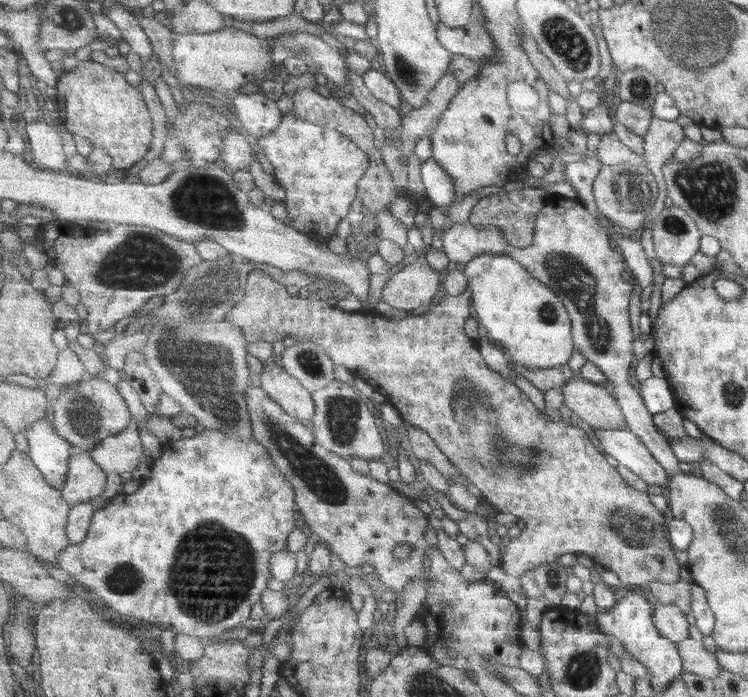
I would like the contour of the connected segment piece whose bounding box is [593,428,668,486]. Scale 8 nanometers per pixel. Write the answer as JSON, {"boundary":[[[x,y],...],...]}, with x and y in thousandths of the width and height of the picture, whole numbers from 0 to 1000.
{"boundary":[[[793,617],[807,648],[822,657],[828,667],[841,671],[869,696],[884,697],[893,690],[888,671],[873,659],[872,647],[845,618]]]}

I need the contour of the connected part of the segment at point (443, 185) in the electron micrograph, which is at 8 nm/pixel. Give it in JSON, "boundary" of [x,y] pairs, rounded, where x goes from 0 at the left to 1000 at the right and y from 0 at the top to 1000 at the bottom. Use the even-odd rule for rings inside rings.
{"boundary":[[[579,224],[563,235],[561,247],[570,278],[582,297],[600,297],[610,283],[610,258]]]}

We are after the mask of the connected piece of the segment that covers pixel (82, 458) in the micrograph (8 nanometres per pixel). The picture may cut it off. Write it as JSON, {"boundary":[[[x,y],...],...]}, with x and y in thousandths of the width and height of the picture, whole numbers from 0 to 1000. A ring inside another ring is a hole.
{"boundary":[[[103,647],[94,657],[91,686],[80,704],[95,726],[134,713],[144,696],[142,679],[122,654],[119,647]]]}

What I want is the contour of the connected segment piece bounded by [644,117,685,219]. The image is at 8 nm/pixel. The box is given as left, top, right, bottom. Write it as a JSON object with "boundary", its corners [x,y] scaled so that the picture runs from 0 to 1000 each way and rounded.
{"boundary":[[[873,168],[870,181],[861,195],[862,221],[866,238],[861,244],[874,254],[878,263],[878,283],[868,310],[873,314],[886,298],[897,298],[900,291],[892,284],[892,275],[885,253],[885,235],[898,230],[898,221],[905,208],[914,199],[913,182],[902,174],[892,174]]]}

